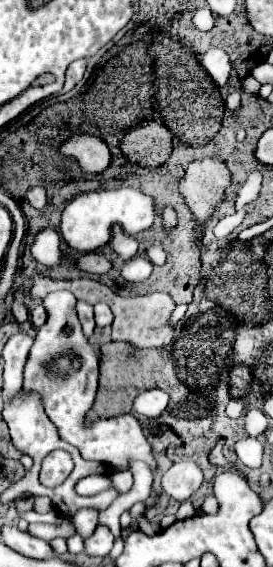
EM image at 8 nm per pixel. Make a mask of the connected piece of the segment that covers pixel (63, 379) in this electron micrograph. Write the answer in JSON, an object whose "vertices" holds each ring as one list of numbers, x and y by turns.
{"vertices":[[69,290,61,292,51,292,45,300,43,306,47,308,47,322,37,330,35,342,29,350,29,358,25,364,25,378,23,378,23,390,41,394,41,402,45,406,45,414,51,418,51,422,57,426,61,438,69,444,73,444,85,460,101,462,111,466,113,470,129,470,131,460,141,460,149,464,151,472,157,472,157,462,155,454,151,450,151,444,147,442,143,428,139,424,139,444,131,444,131,450,125,450,127,444,123,438,123,428,113,434,113,446,103,440,103,426,95,422,93,426,85,426,85,414,91,410,97,394,97,376,99,376,99,358,87,338,81,332,81,324,77,320,75,312,75,296]]}

